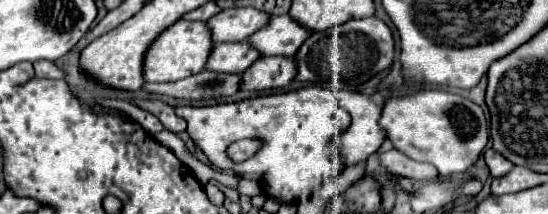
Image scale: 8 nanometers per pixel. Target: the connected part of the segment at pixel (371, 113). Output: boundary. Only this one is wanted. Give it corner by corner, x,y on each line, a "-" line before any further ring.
337,91
337,101
343,103
343,109
349,111
353,119
351,127
339,139
341,155
345,165
355,165
375,153
387,137
379,125
385,97
381,93
361,95
355,91

